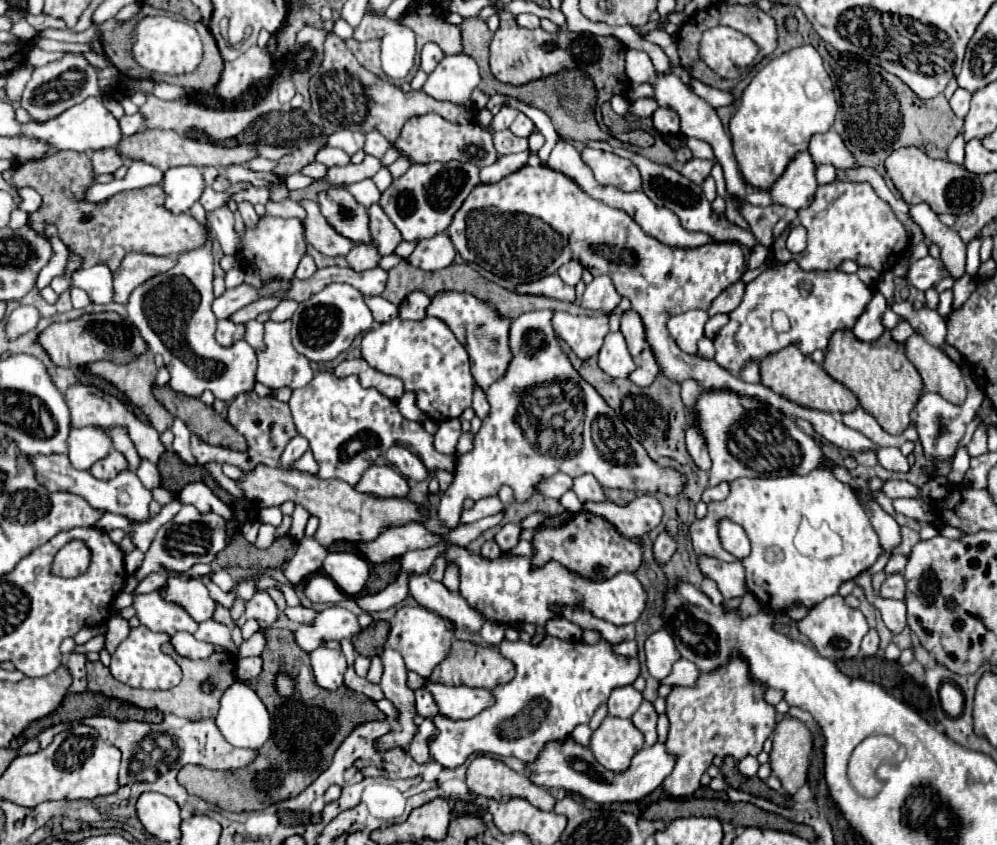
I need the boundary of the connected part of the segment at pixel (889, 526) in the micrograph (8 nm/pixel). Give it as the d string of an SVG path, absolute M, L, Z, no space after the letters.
M862 501L862 505L864 505L864 509L872 521L872 527L874 527L874 531L880 539L880 547L882 547L882 555L870 567L870 573L878 573L884 569L888 559L892 557L892 551L902 543L902 533L900 533L900 525L896 523L896 519L886 515L878 503Z

